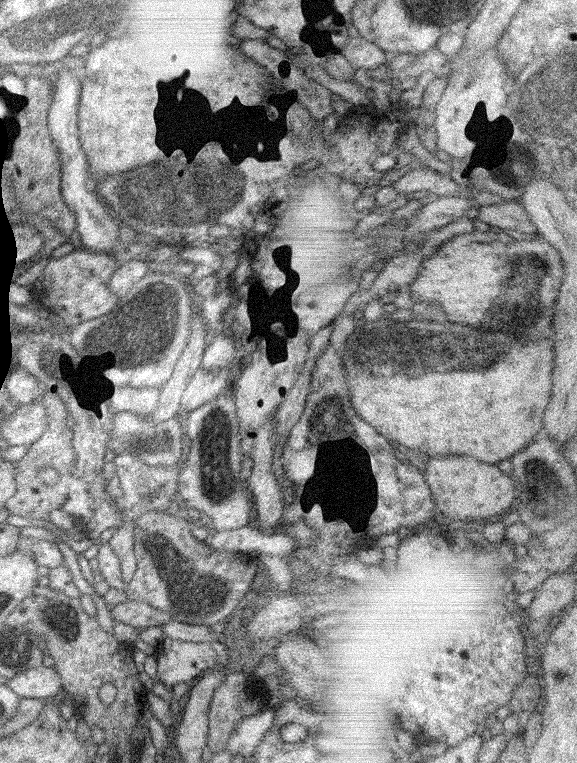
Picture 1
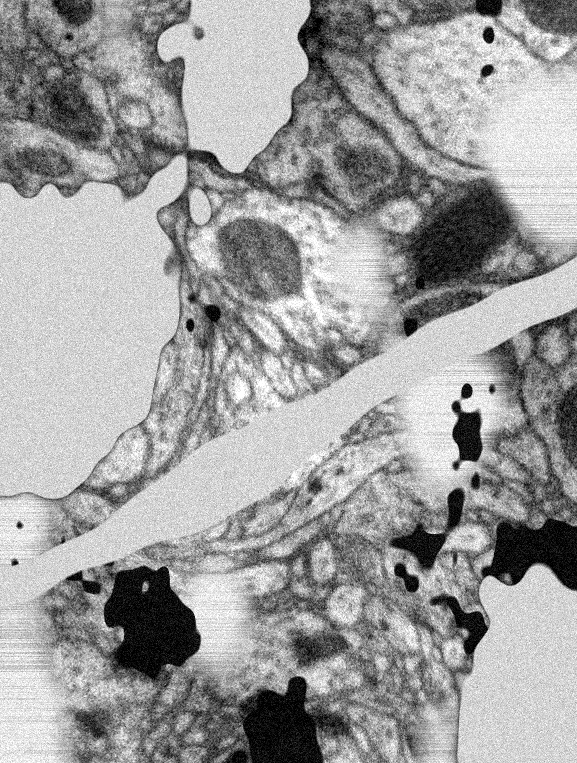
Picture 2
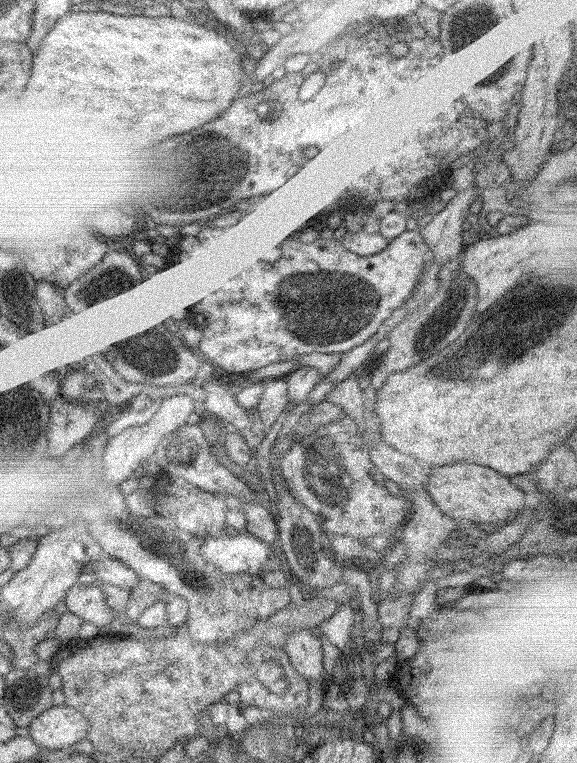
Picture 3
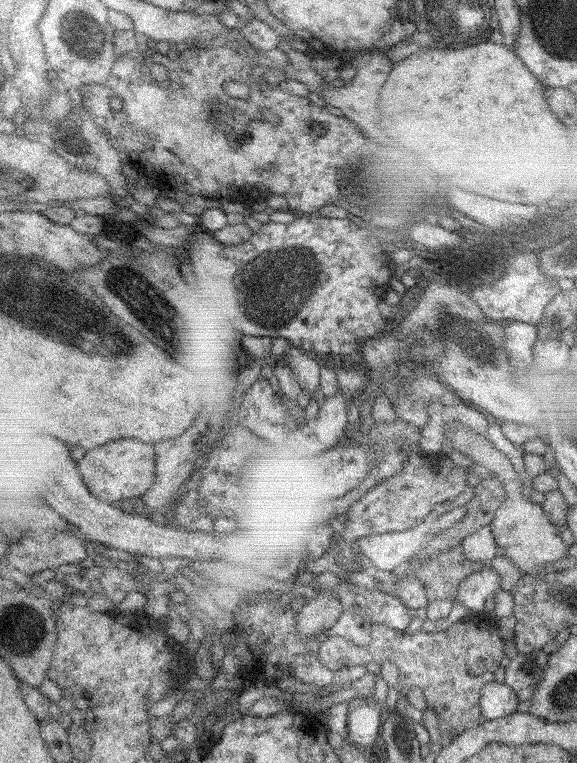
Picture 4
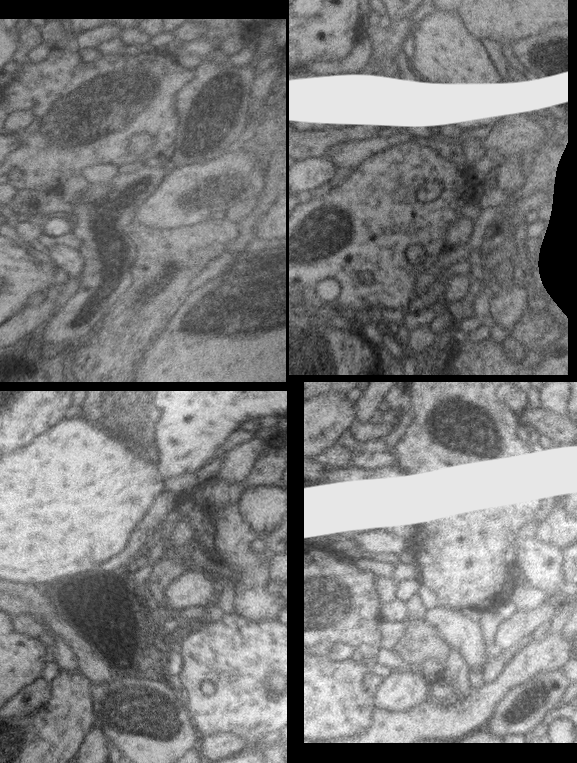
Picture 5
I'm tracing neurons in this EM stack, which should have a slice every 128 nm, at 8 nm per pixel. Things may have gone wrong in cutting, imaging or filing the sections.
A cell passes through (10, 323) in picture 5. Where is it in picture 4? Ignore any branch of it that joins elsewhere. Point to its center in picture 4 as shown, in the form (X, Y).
(307, 374)

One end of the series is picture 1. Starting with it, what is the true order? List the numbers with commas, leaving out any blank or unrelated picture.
1, 3, 4, 2, 5

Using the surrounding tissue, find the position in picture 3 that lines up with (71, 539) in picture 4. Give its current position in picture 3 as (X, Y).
(528, 557)

